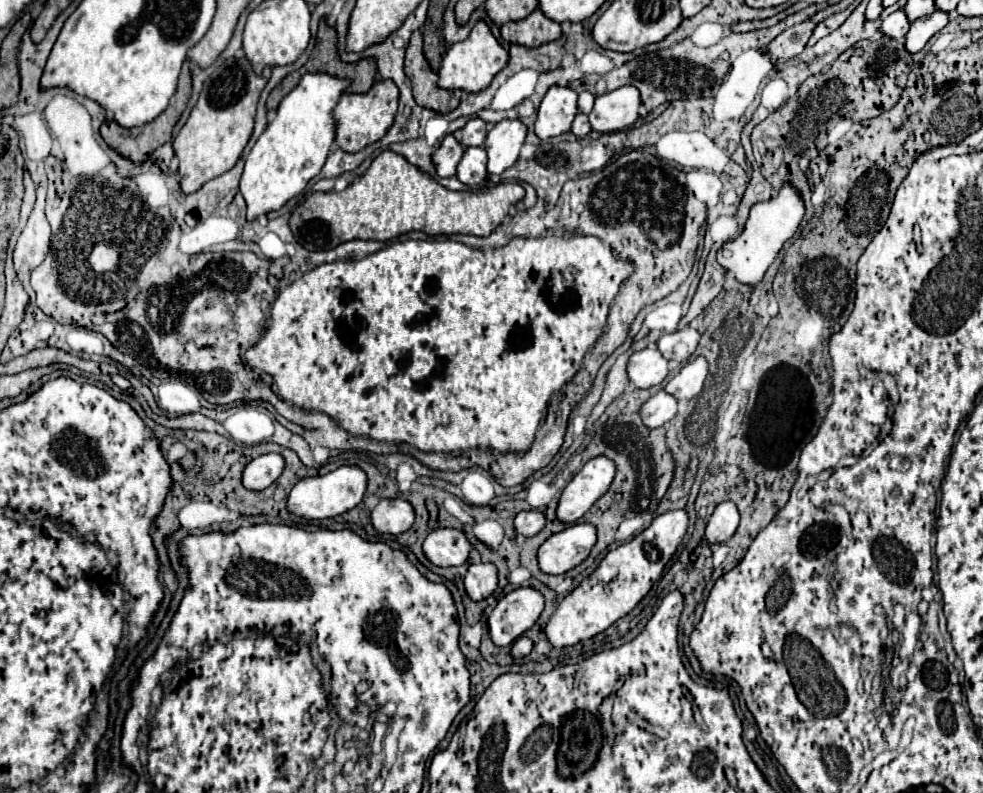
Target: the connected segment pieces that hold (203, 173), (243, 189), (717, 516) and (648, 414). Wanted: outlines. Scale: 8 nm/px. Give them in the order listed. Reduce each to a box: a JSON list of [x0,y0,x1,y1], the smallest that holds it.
[[172,59,272,195],[240,73,348,221],[706,501,738,545],[642,389,678,429]]

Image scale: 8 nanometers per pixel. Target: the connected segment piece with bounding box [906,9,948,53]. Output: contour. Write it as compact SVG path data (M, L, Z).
M936 9L932 15L922 17L910 25L910 31L906 35L906 49L910 53L918 53L932 35L942 31L948 25L948 13Z

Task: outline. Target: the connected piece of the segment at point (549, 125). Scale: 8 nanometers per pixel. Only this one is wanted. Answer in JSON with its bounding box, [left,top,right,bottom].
[536,85,578,139]

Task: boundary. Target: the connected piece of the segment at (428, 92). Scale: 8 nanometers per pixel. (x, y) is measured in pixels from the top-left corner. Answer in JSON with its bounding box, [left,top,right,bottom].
[404,31,462,113]

